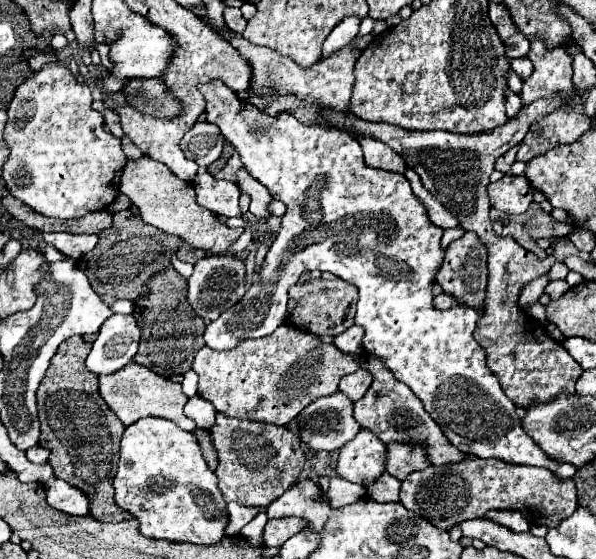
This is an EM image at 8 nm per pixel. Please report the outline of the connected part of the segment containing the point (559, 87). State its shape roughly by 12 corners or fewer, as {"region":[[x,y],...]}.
{"region":[[532,39],[534,65],[524,81],[524,105],[572,93],[572,55]]}

